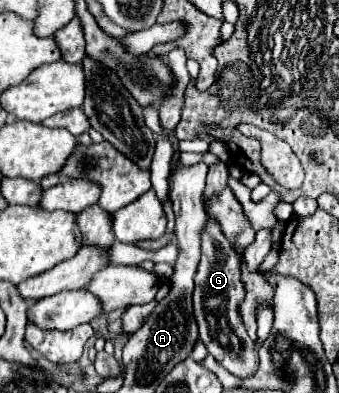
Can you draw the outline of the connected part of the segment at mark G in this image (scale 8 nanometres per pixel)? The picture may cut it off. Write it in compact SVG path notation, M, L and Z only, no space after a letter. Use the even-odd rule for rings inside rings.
M208 219L206 231L202 235L202 261L194 281L194 315L198 319L200 339L208 353L236 377L254 375L258 369L258 351L240 317L240 303L244 299L244 287L240 283L240 257L232 243L222 235L218 223L212 219Z

